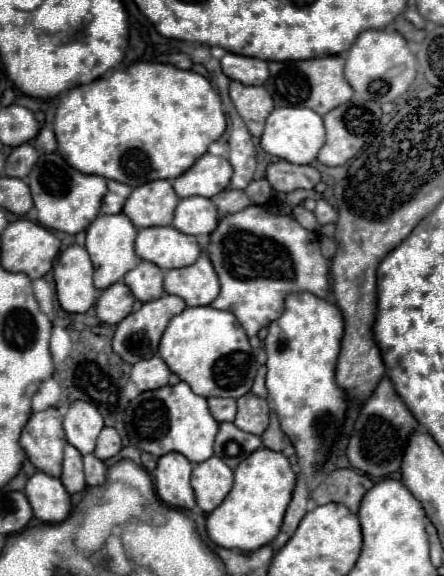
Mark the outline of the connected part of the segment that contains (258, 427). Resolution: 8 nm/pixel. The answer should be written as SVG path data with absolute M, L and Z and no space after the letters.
M246 393L246 397L238 399L238 413L234 425L246 433L262 435L268 427L268 403L254 393Z

